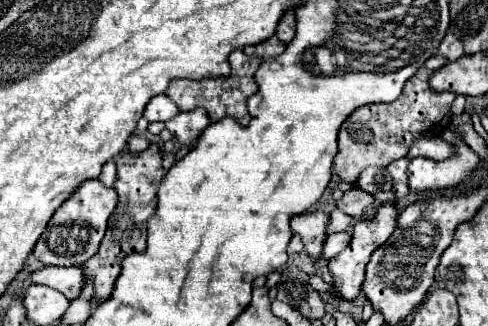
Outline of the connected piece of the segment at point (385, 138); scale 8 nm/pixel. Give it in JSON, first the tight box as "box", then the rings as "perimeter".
{"box":[334,55,456,183],"perimeter":[[[440,55],[430,57],[418,73],[406,81],[402,95],[394,103],[376,103],[376,105],[364,105],[356,109],[346,121],[344,127],[340,127],[338,135],[338,153],[334,157],[334,173],[346,181],[354,183],[358,175],[366,167],[386,167],[388,163],[402,159],[408,155],[414,139],[426,139],[426,137],[438,137],[442,135],[450,125],[450,105],[456,95],[452,93],[434,93],[428,85],[428,79],[436,69],[446,65],[446,59]]]}

